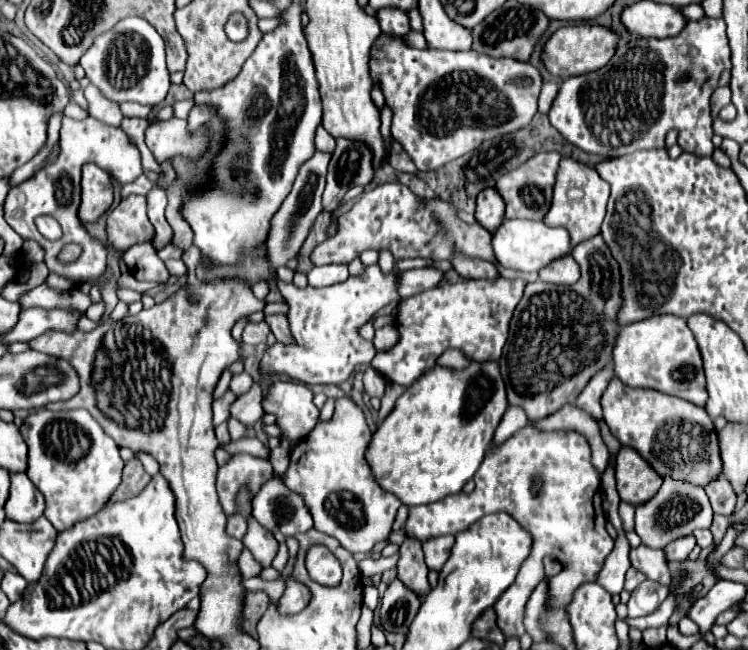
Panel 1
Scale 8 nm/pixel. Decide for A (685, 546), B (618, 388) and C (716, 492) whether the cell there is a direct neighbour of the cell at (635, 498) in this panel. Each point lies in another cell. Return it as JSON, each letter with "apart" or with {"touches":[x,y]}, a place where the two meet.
{"A":"apart","B":{"touches":[645,460]},"C":"apart"}

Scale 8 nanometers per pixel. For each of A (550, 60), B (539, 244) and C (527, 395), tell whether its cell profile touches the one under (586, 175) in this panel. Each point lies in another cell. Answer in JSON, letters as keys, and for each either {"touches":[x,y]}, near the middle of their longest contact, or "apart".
{"A":"apart","B":{"touches":[562,227]},"C":{"touches":[585,240]}}

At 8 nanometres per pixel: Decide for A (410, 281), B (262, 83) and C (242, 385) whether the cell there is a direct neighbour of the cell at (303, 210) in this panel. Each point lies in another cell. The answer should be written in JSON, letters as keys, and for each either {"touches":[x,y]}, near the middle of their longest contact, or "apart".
{"A":"apart","B":{"touches":[287,195]},"C":"apart"}

